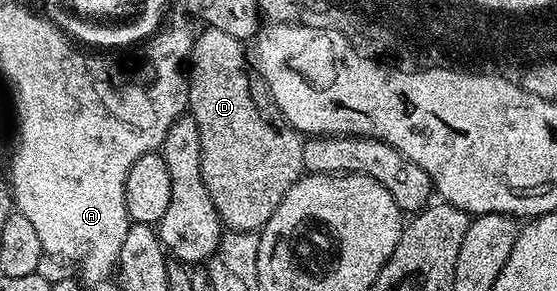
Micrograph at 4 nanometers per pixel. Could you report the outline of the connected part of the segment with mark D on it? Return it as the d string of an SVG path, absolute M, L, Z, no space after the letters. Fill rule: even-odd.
M206 27L203 28L203 30L202 34L198 33L197 36L193 38L193 45L188 58L188 80L190 83L188 113L189 116L196 119L196 127L200 131L200 151L202 152L200 155L200 171L202 172L204 187L208 189L208 195L216 207L218 217L222 220L222 224L227 230L236 233L258 231L268 223L268 219L272 219L272 211L276 211L276 207L280 207L280 199L284 199L284 195L288 195L290 188L298 182L299 177L303 176L302 147L304 141L299 134L295 133L294 130L289 127L277 129L277 127L258 110L258 105L254 102L253 95L250 94L250 73L252 77L252 69L248 64L247 46L243 44L243 42L237 41L232 35L228 35L219 29Z

